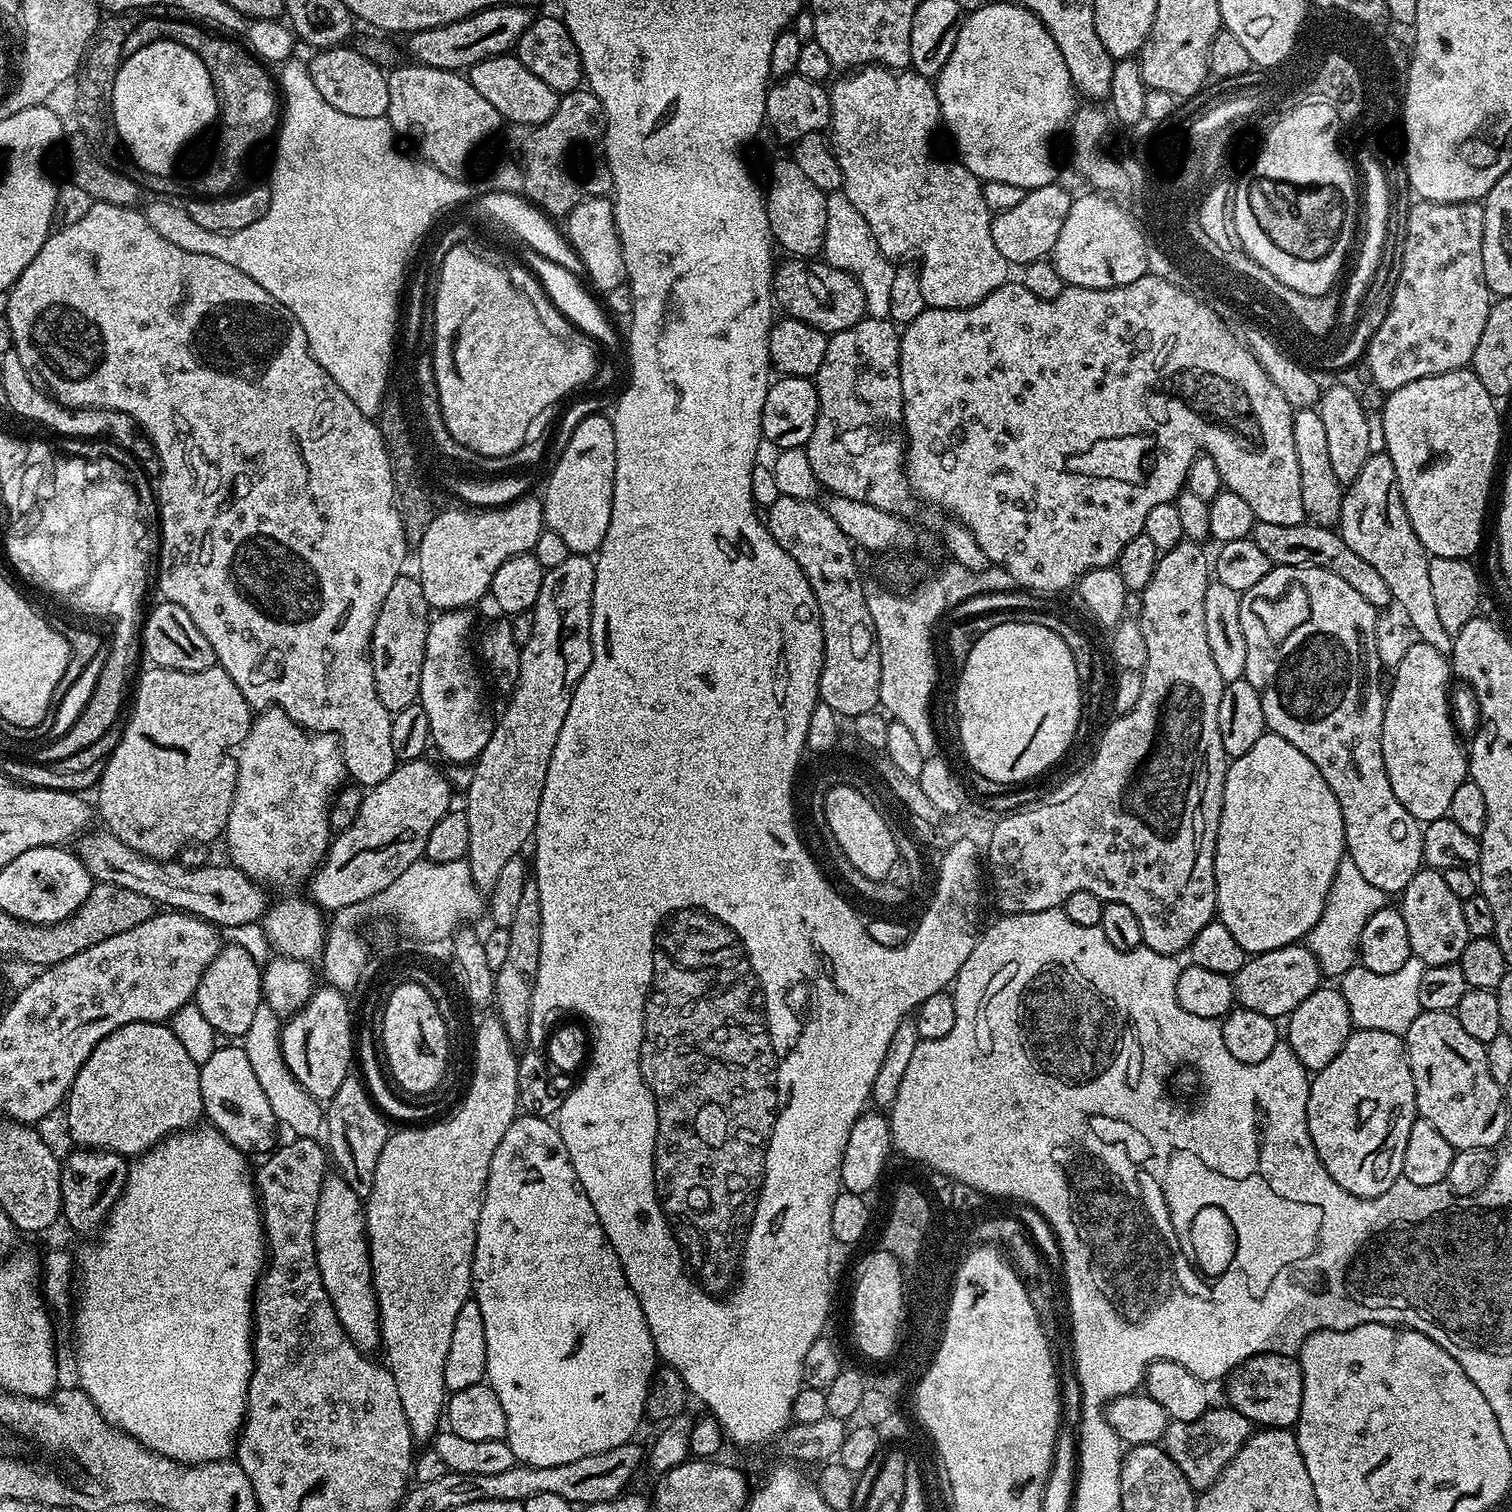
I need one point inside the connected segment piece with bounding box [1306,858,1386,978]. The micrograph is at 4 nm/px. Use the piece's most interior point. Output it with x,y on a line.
1335,939

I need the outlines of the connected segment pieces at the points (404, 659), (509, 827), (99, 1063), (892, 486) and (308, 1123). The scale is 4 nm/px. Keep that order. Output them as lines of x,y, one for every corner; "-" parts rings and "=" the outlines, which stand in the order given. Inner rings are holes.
400,575
394,586
390,586
386,602
382,602
382,610
378,610
372,635
374,686
378,690
378,698
382,698
382,706
386,706
386,710
393,714
406,710
406,706
420,699
422,662
426,654
426,634
430,623
426,594
422,594
419,579
415,575
408,575
=
571,554
558,566
545,571
538,602
532,609
534,630
520,649
518,682
507,697
504,713
495,721
490,742
486,742
482,754
474,761
474,780
466,791
468,801
462,804
462,810
470,822
470,846
466,859
481,894
491,894
496,889
506,862
517,859
521,855
520,847
533,839
538,806
542,802
542,786
546,786
548,781
550,754
554,754
562,722
566,722
572,692
592,661
590,618
595,577
596,561
592,556
=
139,1020
114,1030
94,1046
68,1091
68,1132
73,1145
135,1158
149,1152
164,1137
193,1127
204,1116
199,1072
200,1065
186,1054
186,1046
167,1023
=
871,318
859,320
854,326
828,336
824,361
814,377
818,418
814,422
814,434
810,434
806,445
810,470
814,470
821,489
829,488
827,491
831,495
854,498
854,502
870,502
870,506
878,506
878,510
897,514
903,513
903,508
910,507
914,501
906,471
900,338
901,333
891,319
=
261,1002
258,1006
258,1014
254,1014
254,1022
250,1022
250,1030
242,1038
242,1047
254,1068
259,1085
269,1096
270,1106
273,1107
279,1123
284,1126
292,1123
292,1128
296,1131
293,1133
297,1137
316,1138
321,1135
326,1116
322,1111
321,1101
315,1100
304,1091
298,1078
294,1078
294,1074
286,1066
280,1045
281,1027
281,1017
274,1010
270,1010
268,1004

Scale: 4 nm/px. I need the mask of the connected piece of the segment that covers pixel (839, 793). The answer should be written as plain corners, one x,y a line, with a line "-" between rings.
840,782
833,783
832,788
825,795
826,822
831,833
834,834
835,841
838,842
838,846
842,848
842,854
846,854
851,865
860,870
862,874
866,874
866,877
870,879
889,879
891,868
898,863
895,831
893,826
891,827
884,821
883,814
884,812
881,809
870,804
869,797
862,795
858,789
852,787
848,782
843,782
843,784
840,784

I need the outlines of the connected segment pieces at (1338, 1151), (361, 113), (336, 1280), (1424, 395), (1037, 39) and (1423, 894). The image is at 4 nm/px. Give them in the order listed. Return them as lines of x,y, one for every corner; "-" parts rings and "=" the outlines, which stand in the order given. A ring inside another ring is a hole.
1353,1030
1346,1038
1346,1046
1338,1050
1334,1062
1319,1069
1311,1077
1306,1118
1314,1150
1322,1166
1326,1166
1330,1178
1334,1178
1342,1190
1358,1198
1374,1198
1378,1194
1386,1194
1386,1190
1390,1190
1390,1186
1401,1179
1410,1126
1414,1126
1418,1119
1414,1078
1410,1074
1405,1041
1386,1030
=
341,46
326,48
315,53
313,60
307,61
310,78
314,78
314,86
318,86
318,94
334,106
334,110
342,110
342,114
350,114
354,118
378,118
388,111
390,90
385,69
378,67
370,58
366,58
355,47
=
339,1174
324,1177
324,1185
318,1194
316,1221
314,1222
316,1261
322,1278
322,1286
338,1314
342,1330
358,1346
361,1352
372,1354
381,1347
380,1307
372,1285
372,1263
368,1253
368,1222
366,1204
354,1194
=
1468,368
1418,378
1418,382
1410,382
1387,393
1380,412
1385,435
1384,451
1390,462
1394,462
1394,474
1398,474
1398,486
1410,526
1414,526
1414,534
1418,534
1418,542
1422,542
1429,557
1467,560
1475,557
1480,548
1488,495
1492,492
1492,475
1500,456
1500,416
1496,413
1496,404
1476,373
=
986,2
978,10
967,13
963,17
958,30
958,38
954,42
954,50
950,54
950,58
946,58
946,66
942,66
939,76
935,77
934,87
943,127
948,127
948,132
952,135
953,142
956,143
957,153
955,152
955,155
960,163
969,168
981,182
986,180
1010,182
1010,186
1018,186
1025,190
1041,188
1043,184
1053,183
1054,176
1048,173
1052,168
1052,139
1055,138
1056,131
1063,124
1065,127
1072,119
1074,89
1072,79
1070,78
1070,70
1066,70
1066,62
1062,58
1062,50
1058,50
1054,38
1050,38
1050,34
1046,30
1046,26
1030,9
1023,8
1018,2
1012,2
1012,4
992,4
992,2
=
1421,867
1420,872
1414,874
1403,892
1399,893
1398,900
1402,918
1406,918
1406,934
1410,934
1412,955
1430,968
1457,963
1470,937
1466,930
1466,918
1462,918
1462,902
1454,898
1454,893
1446,887
1443,872

